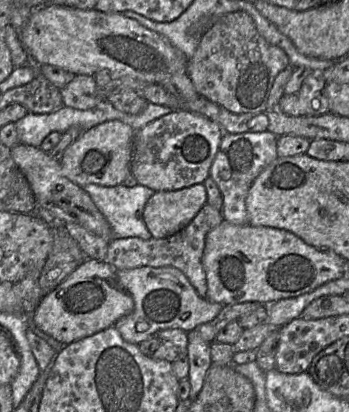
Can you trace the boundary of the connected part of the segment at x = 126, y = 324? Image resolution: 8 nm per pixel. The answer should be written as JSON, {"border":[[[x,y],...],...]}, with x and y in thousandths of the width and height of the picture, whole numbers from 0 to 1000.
{"border":[[[410,646],[370,655],[335,655],[344,694],[378,721],[381,755],[330,782],[347,818],[370,833],[401,835],[441,808],[484,796],[516,796],[533,806],[613,774],[639,748],[636,738],[576,721],[539,675],[493,646]]]}

